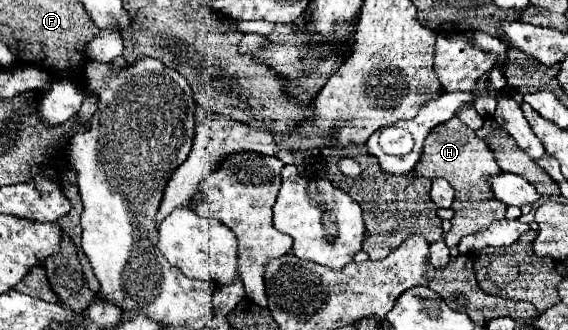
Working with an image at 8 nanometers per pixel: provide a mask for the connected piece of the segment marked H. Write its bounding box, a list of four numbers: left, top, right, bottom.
[415,118,507,248]

